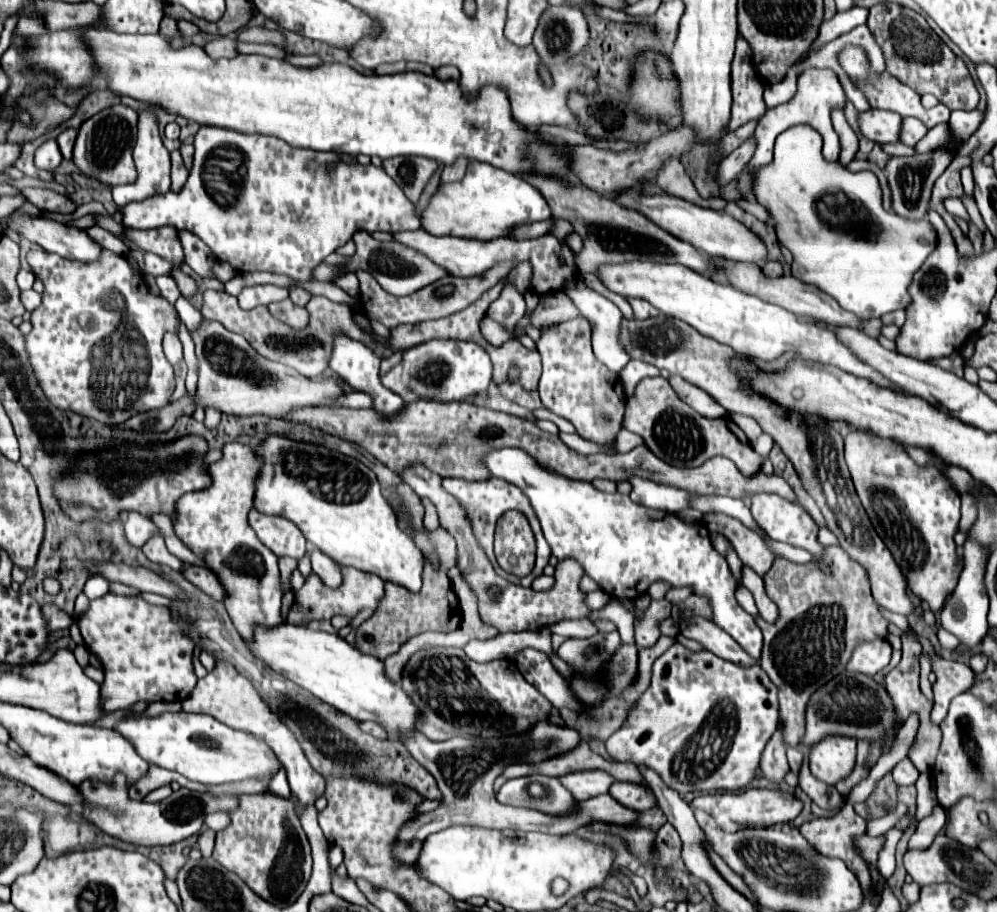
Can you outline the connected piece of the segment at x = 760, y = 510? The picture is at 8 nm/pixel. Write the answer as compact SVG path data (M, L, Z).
M758 493L751 498L750 511L772 539L786 541L790 545L808 549L812 555L820 555L822 545L816 541L818 525L798 503L786 501L776 493Z

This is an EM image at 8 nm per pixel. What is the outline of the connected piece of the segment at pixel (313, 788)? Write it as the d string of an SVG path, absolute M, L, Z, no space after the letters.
M218 661L216 667L214 667L214 671L208 673L204 679L198 679L198 683L196 683L194 691L190 693L190 697L186 697L186 701L182 701L180 705L182 705L182 711L188 711L188 713L190 711L192 713L208 713L208 715L216 717L218 721L226 723L232 729L240 729L240 731L252 733L256 737L262 737L274 749L274 753L278 753L278 759L286 767L290 789L298 797L298 807L312 805L318 797L324 795L324 787L326 787L324 785L324 777L320 773L314 773L314 769L308 763L306 755L302 753L296 737L268 709L268 705L256 693L256 689L252 687L252 683L246 677L242 677L230 663Z

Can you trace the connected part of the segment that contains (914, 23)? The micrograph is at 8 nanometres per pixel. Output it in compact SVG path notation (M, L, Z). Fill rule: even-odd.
M890 5L890 11L870 11L868 27L886 57L886 71L892 77L914 89L918 95L932 93L940 103L944 103L952 111L976 109L980 93L974 85L972 75L968 73L968 67L958 55L954 55L944 45L944 41L930 29L922 15L918 15L912 9Z

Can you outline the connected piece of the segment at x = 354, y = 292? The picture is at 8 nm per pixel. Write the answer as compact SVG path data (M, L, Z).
M343 276L335 280L335 284L346 291L351 297L359 297L359 281L356 276Z

